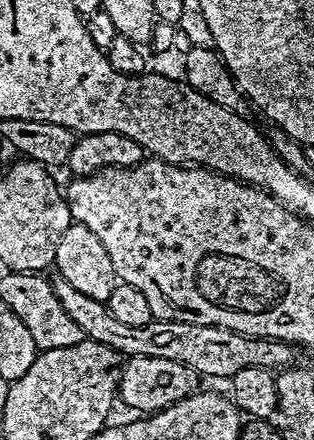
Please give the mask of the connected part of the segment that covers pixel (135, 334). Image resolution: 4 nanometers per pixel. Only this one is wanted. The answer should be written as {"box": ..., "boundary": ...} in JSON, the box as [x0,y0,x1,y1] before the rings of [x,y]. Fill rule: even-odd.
{"box":[52,278,297,378],"boundary":[[[59,278],[52,280],[52,289],[58,296],[58,302],[62,304],[62,310],[70,314],[70,318],[82,326],[85,337],[102,346],[110,346],[110,350],[120,353],[121,357],[141,356],[142,358],[170,358],[170,362],[182,362],[187,368],[192,368],[201,377],[204,376],[224,376],[231,378],[247,368],[271,368],[273,370],[283,370],[291,368],[297,363],[297,349],[291,344],[281,340],[266,340],[258,336],[243,336],[240,332],[226,330],[225,328],[204,328],[200,324],[187,324],[186,322],[174,322],[173,320],[157,320],[153,318],[146,326],[125,326],[118,322],[114,314],[108,312],[105,301],[86,298],[86,294],[74,290],[70,282]]]}

